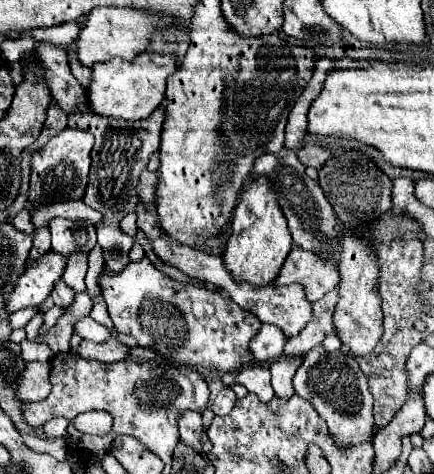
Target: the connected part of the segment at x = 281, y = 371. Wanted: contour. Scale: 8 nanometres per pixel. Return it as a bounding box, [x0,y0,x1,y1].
[271,357,303,397]

